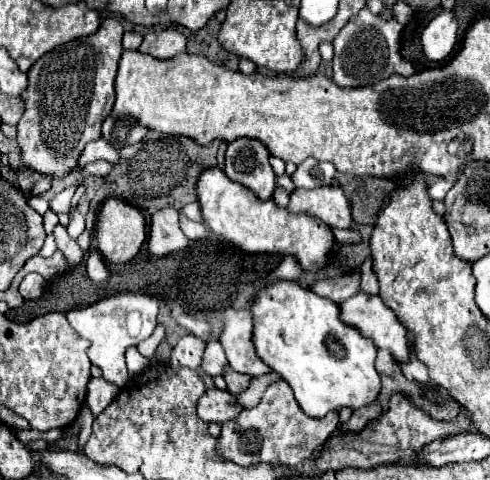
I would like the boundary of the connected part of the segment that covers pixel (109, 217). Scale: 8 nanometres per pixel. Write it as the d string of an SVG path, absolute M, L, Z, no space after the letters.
M110 197L100 205L96 239L102 255L112 263L126 263L140 251L146 231L144 217L136 207Z

